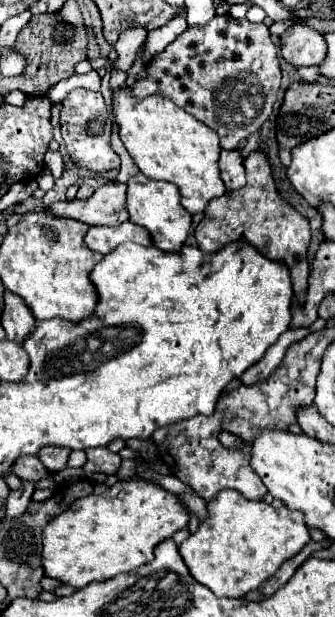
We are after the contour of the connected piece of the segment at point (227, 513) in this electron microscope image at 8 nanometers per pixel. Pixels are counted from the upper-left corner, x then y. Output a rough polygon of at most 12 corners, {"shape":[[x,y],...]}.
{"shape":[[236,490],[180,546],[192,578],[242,598],[310,542],[302,512]]}

